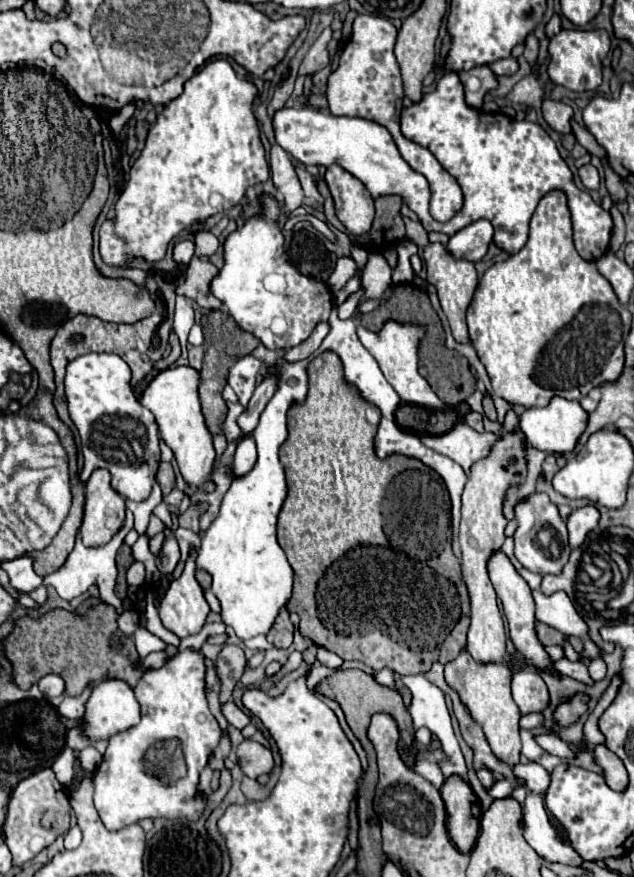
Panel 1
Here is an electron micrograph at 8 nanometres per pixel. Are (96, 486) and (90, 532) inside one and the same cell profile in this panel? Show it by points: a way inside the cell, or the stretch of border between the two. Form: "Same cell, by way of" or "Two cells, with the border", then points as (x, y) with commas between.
Same cell, by way of (98, 510)

